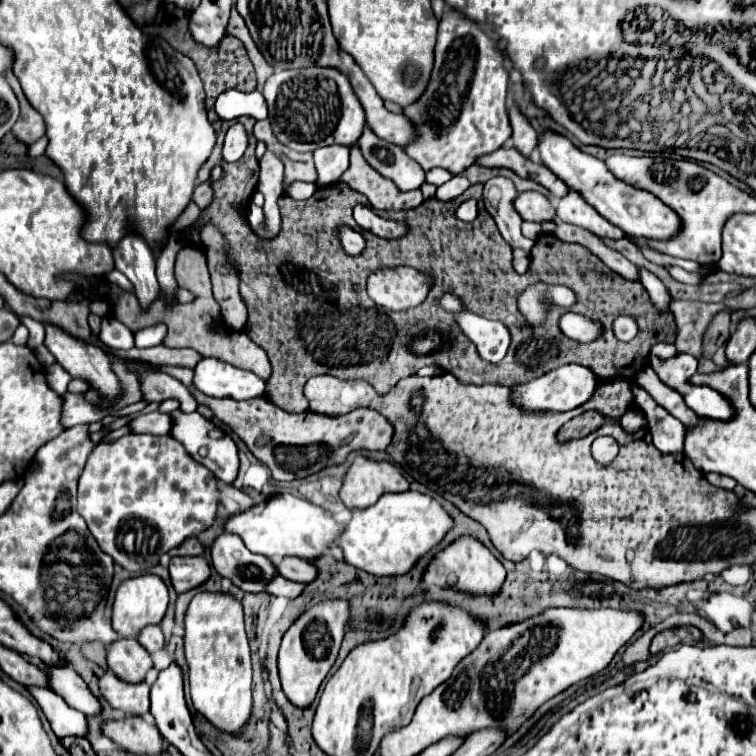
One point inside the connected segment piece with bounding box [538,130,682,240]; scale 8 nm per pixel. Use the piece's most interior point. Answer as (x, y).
(639, 213)

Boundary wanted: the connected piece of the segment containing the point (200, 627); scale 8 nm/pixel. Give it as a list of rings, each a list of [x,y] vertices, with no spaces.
[[[198,592],[184,616],[184,656],[188,662],[190,696],[194,708],[208,718],[222,732],[236,734],[252,712],[252,664],[250,646],[244,632],[244,608],[242,602],[230,592]]]

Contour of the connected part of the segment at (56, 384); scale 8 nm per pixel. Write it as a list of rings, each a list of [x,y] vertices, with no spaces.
[[[52,364],[52,366],[46,368],[46,380],[48,380],[48,386],[50,386],[56,394],[64,396],[64,394],[68,392],[68,384],[70,384],[72,376],[70,376],[60,364]]]

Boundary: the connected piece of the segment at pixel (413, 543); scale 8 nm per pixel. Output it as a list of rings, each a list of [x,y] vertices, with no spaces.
[[[406,490],[382,494],[374,506],[352,510],[352,518],[344,526],[338,546],[344,552],[344,560],[360,570],[376,576],[406,574],[422,554],[442,540],[450,528],[452,518],[432,496]]]

